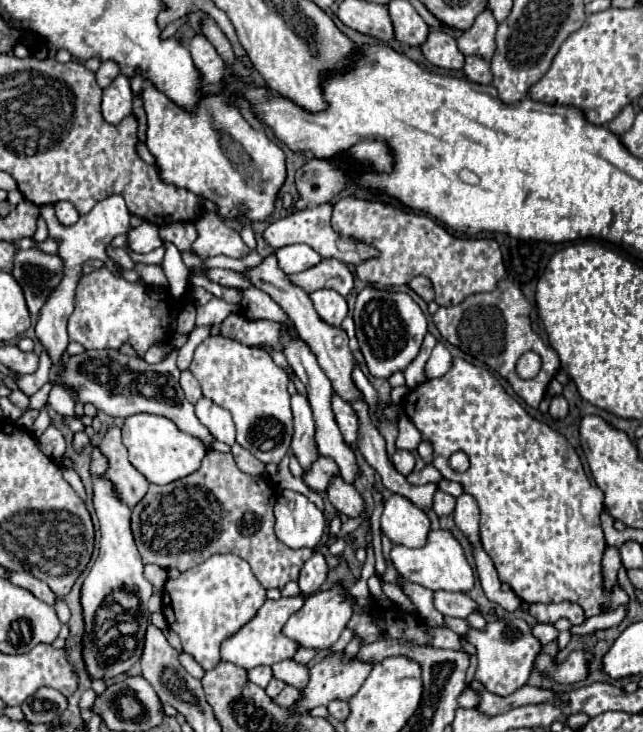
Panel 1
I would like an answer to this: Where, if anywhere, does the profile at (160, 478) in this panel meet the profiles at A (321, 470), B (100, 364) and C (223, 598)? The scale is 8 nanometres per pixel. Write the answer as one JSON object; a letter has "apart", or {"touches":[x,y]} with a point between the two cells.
{"A":"apart","B":{"touches":[172,422]},"C":"apart"}

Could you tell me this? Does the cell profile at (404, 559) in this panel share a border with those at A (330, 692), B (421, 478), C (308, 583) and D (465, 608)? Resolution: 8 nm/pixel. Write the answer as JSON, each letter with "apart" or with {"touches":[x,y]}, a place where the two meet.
{"A":"apart","B":"apart","C":"apart","D":{"touches":[450,591]}}

